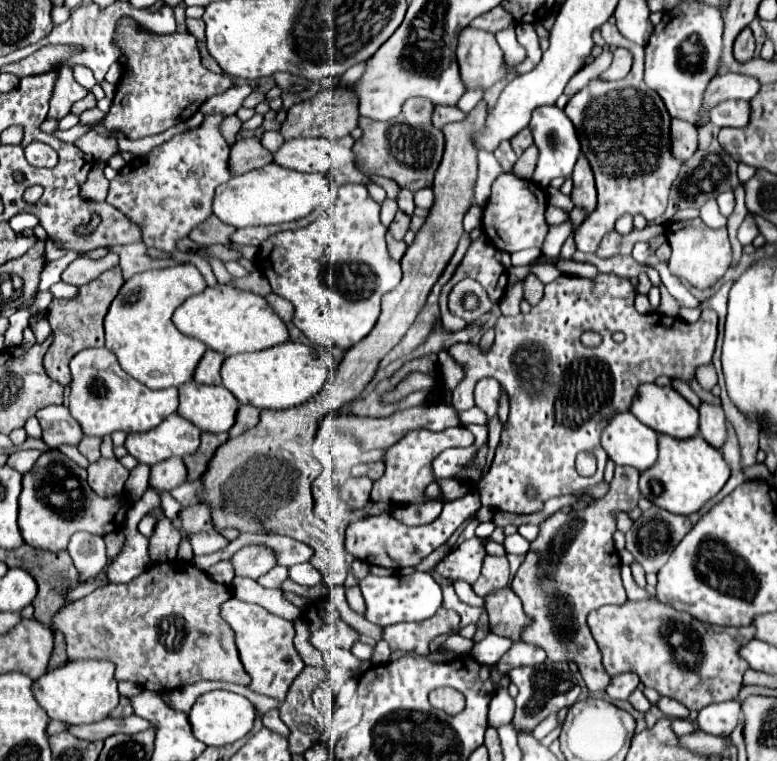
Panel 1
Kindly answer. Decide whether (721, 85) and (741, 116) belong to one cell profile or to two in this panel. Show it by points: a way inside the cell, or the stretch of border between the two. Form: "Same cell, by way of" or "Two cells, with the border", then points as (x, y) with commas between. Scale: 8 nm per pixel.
Two cells, with the border (710, 124), (708, 119), (708, 113), (709, 111), (711, 111), (711, 109), (715, 108), (715, 105), (720, 105), (723, 101), (733, 99), (749, 101)

